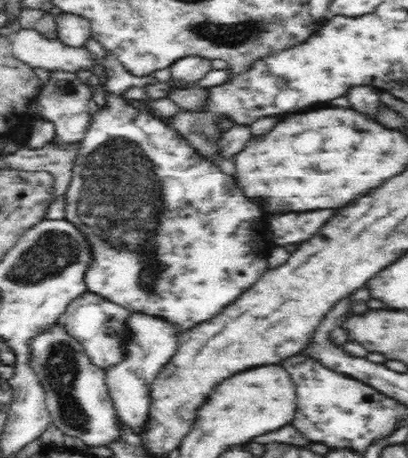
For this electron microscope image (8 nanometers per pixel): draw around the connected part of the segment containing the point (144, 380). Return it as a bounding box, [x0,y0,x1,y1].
[105,313,177,436]

